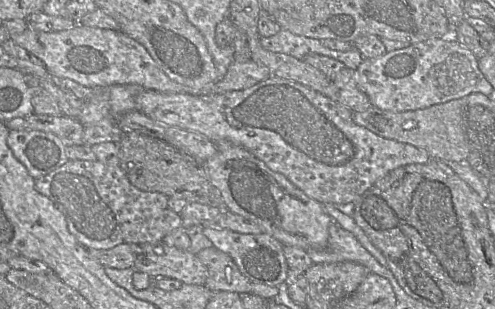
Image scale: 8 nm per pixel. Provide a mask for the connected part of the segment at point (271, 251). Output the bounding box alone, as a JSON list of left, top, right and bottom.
[203,225,288,286]

